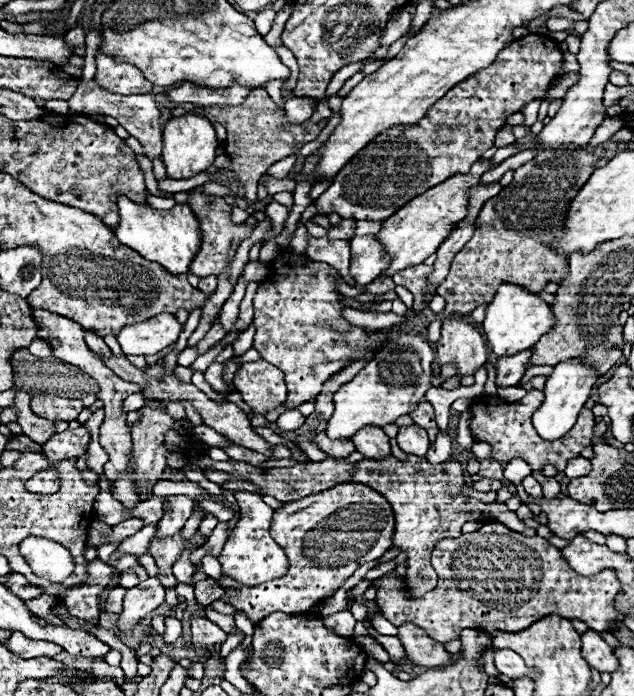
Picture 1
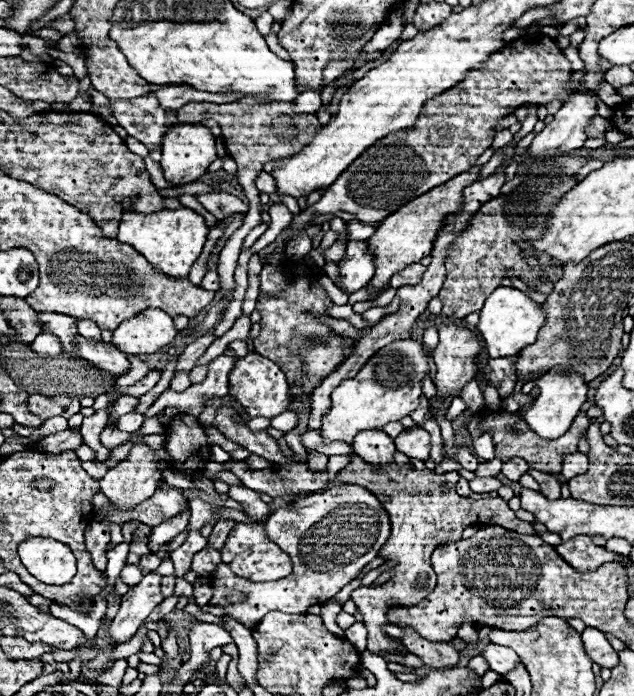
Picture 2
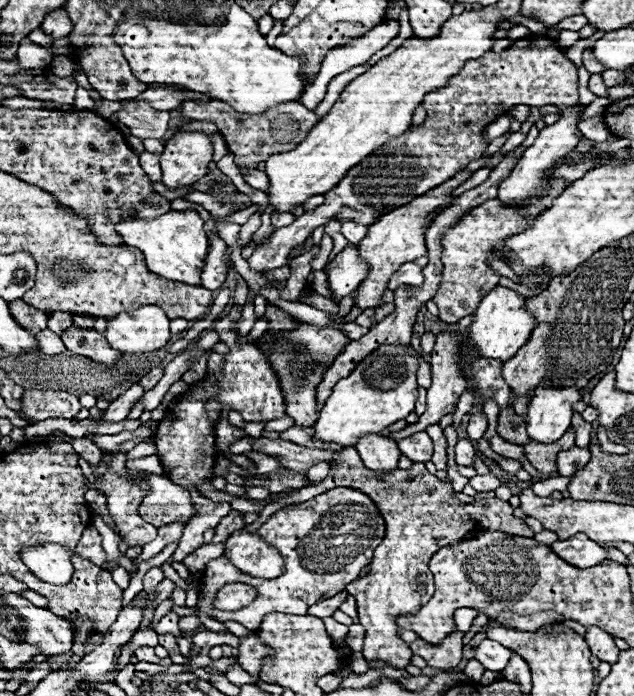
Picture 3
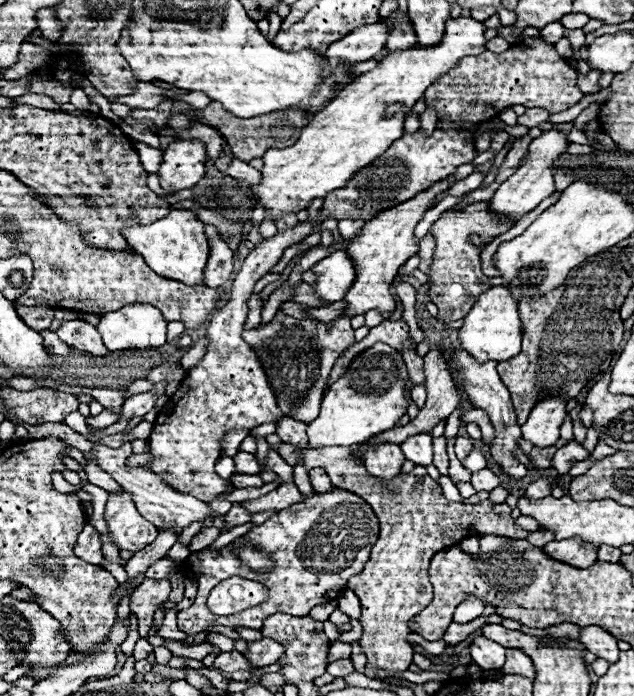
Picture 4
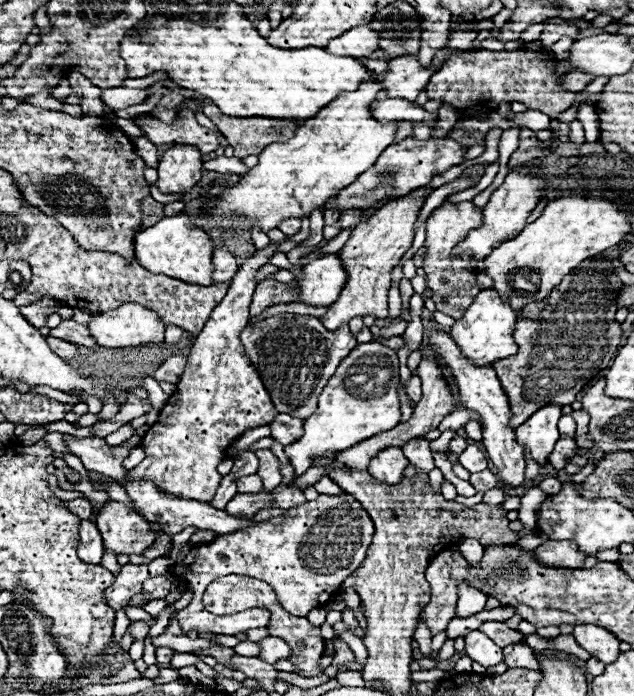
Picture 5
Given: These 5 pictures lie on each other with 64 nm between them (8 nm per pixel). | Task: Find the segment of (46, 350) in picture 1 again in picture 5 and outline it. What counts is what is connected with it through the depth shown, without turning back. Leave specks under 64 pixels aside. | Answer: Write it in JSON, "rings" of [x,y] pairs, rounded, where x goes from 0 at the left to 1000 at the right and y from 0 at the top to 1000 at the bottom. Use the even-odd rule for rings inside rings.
{"rings":[[[79,483],[73,489],[76,489],[79,500],[98,514],[114,514],[114,511],[123,509],[123,497],[120,494],[110,494],[110,491],[101,491],[101,489],[91,489],[91,486],[79,486]]]}

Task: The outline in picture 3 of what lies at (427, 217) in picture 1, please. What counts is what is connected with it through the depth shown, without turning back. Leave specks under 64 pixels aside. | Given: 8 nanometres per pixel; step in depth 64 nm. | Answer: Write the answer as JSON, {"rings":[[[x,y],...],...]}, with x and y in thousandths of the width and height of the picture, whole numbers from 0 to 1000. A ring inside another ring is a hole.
{"rings":[[[722,247],[719,253],[713,253],[713,259],[703,259],[700,264],[675,273],[669,282],[656,282],[656,287],[599,310],[599,316],[593,316],[590,322],[580,325],[580,336],[565,348],[565,368],[580,379],[580,397],[577,402],[568,408],[568,414],[558,417],[558,440],[565,440],[568,445],[577,443],[593,443],[603,440],[603,425],[609,420],[609,408],[615,402],[615,397],[637,379],[637,376],[650,376],[662,368],[669,368],[669,328],[666,322],[672,319],[672,310],[678,305],[685,305],[694,293],[700,293],[703,287],[716,287],[713,284],[713,273],[722,270],[729,261],[735,261],[741,256],[738,247]]]}

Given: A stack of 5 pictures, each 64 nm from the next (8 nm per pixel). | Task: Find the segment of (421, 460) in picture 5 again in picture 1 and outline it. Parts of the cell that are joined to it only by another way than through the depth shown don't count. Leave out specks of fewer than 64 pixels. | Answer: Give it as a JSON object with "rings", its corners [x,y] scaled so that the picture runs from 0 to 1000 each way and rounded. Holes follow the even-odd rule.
{"rings":[[[656,609],[631,615],[625,635],[640,652],[653,652],[653,655],[672,655],[675,644],[678,644],[675,624],[669,621],[669,615],[662,615]]]}

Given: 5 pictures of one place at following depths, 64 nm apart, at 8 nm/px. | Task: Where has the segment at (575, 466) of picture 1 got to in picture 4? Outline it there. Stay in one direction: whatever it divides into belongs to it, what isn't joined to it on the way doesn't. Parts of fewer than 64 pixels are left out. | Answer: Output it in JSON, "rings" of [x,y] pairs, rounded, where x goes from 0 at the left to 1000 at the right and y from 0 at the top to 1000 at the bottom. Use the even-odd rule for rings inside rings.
{"rings":[[[899,632],[896,638],[883,641],[871,658],[871,670],[883,678],[883,681],[893,681],[909,664],[918,664],[924,661],[931,652],[909,635],[909,632]]]}

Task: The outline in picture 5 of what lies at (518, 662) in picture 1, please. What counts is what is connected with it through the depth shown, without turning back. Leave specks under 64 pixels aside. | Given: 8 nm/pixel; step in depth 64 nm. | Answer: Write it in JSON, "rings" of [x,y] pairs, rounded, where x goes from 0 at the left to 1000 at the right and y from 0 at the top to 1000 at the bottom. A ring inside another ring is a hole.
{"rings":[[[757,905],[741,908],[738,914],[732,914],[732,920],[735,920],[732,937],[748,951],[757,951],[763,960],[782,957],[792,951],[792,931],[782,928],[770,914],[763,914],[763,908],[757,908]]]}

